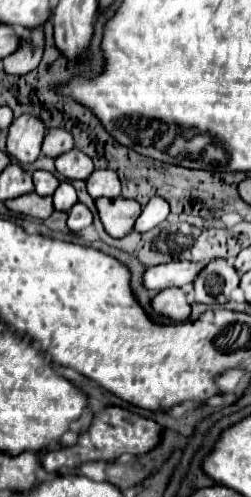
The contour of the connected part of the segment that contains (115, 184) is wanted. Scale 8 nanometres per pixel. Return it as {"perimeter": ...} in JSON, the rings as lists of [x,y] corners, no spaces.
{"perimeter":[[[101,169],[101,171],[93,171],[91,177],[87,179],[87,191],[93,199],[99,197],[119,197],[121,195],[121,183],[115,171],[111,169]]]}

